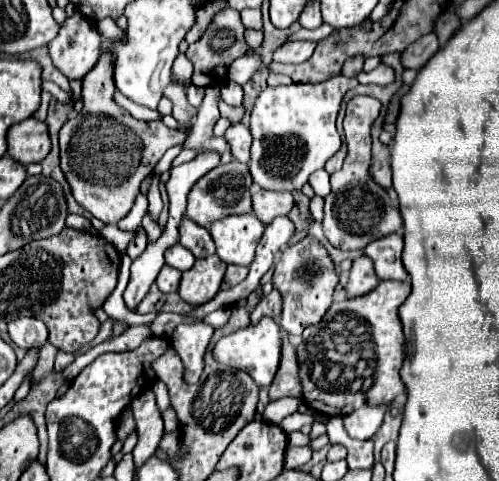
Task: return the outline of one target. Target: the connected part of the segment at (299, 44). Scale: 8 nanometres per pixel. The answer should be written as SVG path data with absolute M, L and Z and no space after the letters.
M291 40L291 42L285 42L283 46L275 48L273 60L277 60L277 62L287 62L287 64L303 64L305 60L311 58L315 46L317 46L317 42Z

